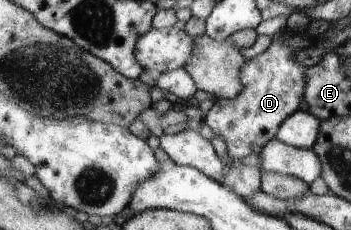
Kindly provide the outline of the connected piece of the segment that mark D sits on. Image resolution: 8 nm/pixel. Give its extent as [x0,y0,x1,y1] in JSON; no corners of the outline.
[206,40,306,162]

